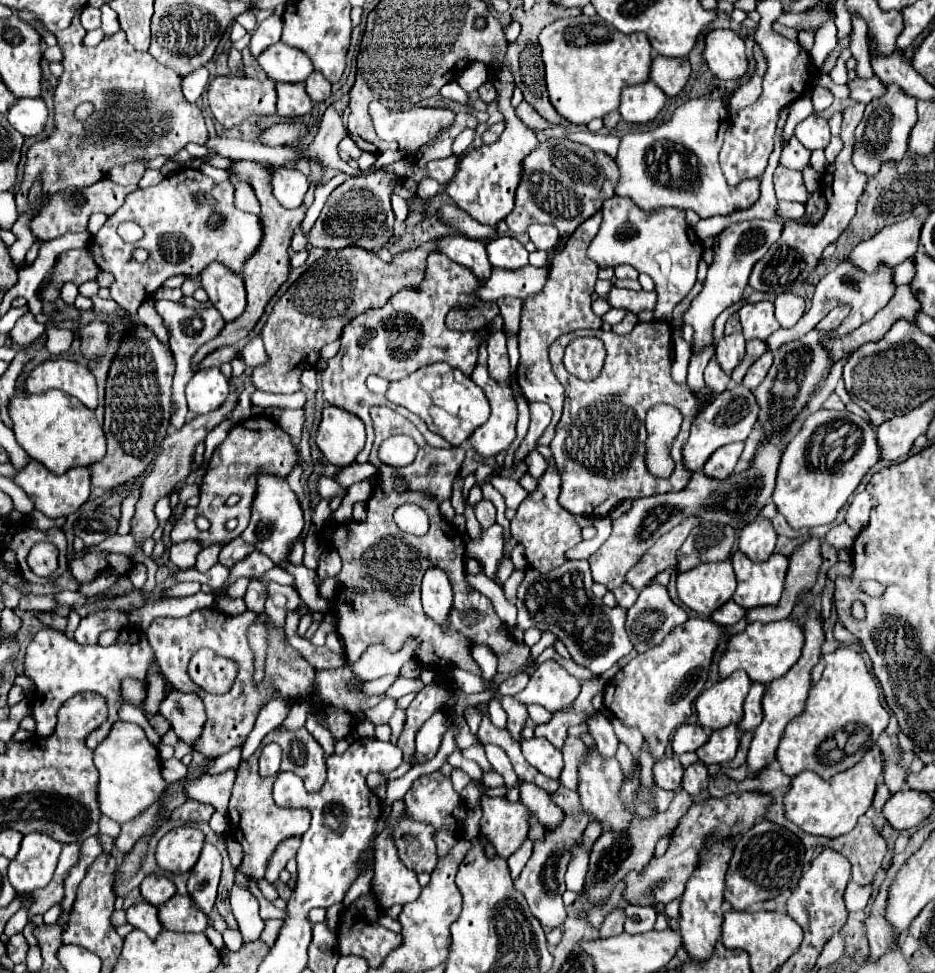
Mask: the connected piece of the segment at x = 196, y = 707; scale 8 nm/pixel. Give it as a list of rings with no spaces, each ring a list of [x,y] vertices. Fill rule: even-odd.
[[[172,690],[172,694],[162,700],[160,712],[168,718],[176,736],[186,744],[194,744],[200,738],[206,722],[206,708],[200,696]]]

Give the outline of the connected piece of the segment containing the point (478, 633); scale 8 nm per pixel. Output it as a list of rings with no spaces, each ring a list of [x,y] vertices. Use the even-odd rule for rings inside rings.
[[[376,408],[372,410],[372,420],[376,428],[376,440],[372,446],[370,462],[380,470],[378,472],[378,484],[368,500],[368,518],[364,522],[348,522],[346,526],[330,528],[330,542],[338,550],[342,558],[342,570],[338,574],[340,584],[344,586],[334,602],[334,616],[338,620],[336,630],[346,646],[346,664],[336,669],[318,670],[314,676],[314,692],[320,700],[326,700],[334,706],[350,706],[352,712],[366,712],[368,708],[374,708],[382,696],[368,696],[360,688],[360,678],[352,674],[352,666],[364,650],[372,644],[384,644],[390,652],[398,652],[408,636],[418,636],[422,640],[420,650],[416,652],[416,660],[422,664],[430,664],[438,670],[448,670],[452,664],[480,676],[480,668],[474,662],[470,648],[474,644],[486,644],[496,656],[498,656],[498,672],[530,672],[534,666],[530,660],[530,648],[524,644],[514,644],[510,636],[506,634],[504,624],[500,622],[492,602],[482,596],[480,592],[468,588],[466,584],[466,570],[464,570],[464,540],[454,530],[450,522],[446,522],[440,512],[438,504],[446,500],[452,494],[452,482],[462,468],[464,460],[464,448],[432,448],[426,444],[426,440],[420,436],[418,428],[394,412],[390,408]],[[390,412],[390,414],[380,414]],[[394,434],[408,434],[412,436],[420,450],[418,458],[404,468],[386,466],[378,458],[380,444]],[[394,476],[402,476],[410,484],[410,494],[396,494],[392,490]],[[424,494],[434,494],[436,500],[428,500]],[[412,502],[424,508],[430,520],[430,530],[424,536],[414,536],[402,532],[392,514],[394,510],[404,504]],[[438,566],[442,568],[452,584],[454,590],[454,604],[452,614],[458,614],[460,618],[450,618],[448,624],[436,624],[432,618],[428,618],[422,610],[420,602],[420,582],[428,568]],[[360,590],[366,590],[364,594]]]

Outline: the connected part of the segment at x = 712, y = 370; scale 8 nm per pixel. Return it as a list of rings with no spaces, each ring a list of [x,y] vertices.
[[[712,358],[704,370],[704,380],[706,380],[706,386],[710,388],[710,396],[716,396],[720,392],[724,392],[730,384],[730,376],[724,374],[718,366],[718,362]]]

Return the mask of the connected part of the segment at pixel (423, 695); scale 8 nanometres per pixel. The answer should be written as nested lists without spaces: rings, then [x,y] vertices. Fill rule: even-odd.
[[[448,682],[424,686],[422,692],[412,700],[406,709],[406,726],[398,738],[398,748],[404,752],[404,762],[412,762],[412,752],[414,752],[414,740],[422,724],[438,710],[446,708],[446,702],[452,694],[452,686]]]

